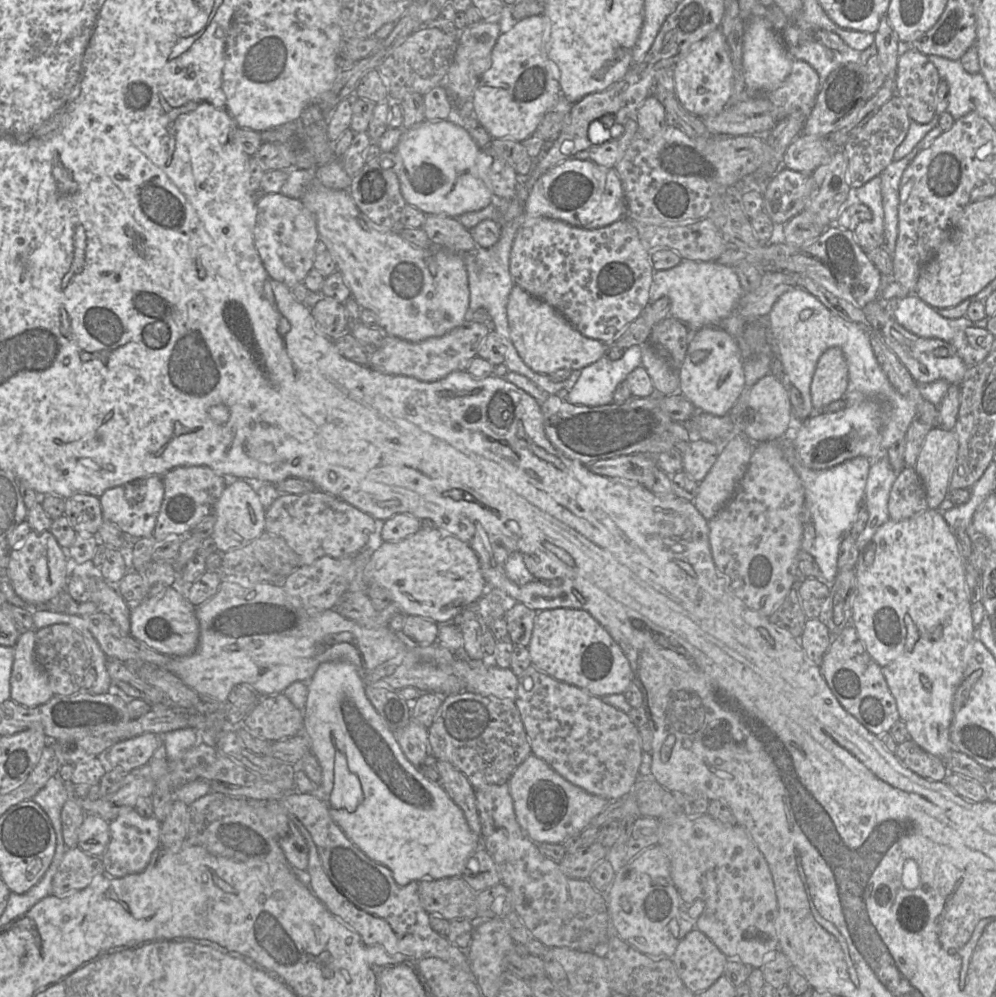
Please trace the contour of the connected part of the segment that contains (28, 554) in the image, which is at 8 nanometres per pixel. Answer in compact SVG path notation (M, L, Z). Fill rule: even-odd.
M31 530L18 548L9 550L5 578L15 593L31 606L44 606L66 590L69 576L69 559L50 530L43 532Z

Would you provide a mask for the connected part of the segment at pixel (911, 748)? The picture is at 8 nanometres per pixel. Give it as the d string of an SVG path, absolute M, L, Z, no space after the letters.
M908 740L898 744L896 757L917 775L932 781L944 781L949 773L943 759L933 756Z

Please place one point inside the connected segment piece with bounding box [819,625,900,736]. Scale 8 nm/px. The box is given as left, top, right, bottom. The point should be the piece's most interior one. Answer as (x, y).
(857, 681)

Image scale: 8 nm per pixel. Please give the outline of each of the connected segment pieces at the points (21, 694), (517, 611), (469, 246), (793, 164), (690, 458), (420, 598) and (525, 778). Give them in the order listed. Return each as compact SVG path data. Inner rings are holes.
M35 630L22 631L14 646L14 662L10 678L10 699L25 707L47 702L52 696L47 675L38 664L35 653Z
M511 602L505 614L508 639L515 646L527 647L532 636L537 612L520 602Z
M426 215L422 229L432 245L442 246L452 252L465 253L477 247L470 231L457 218Z
M800 134L787 148L782 165L788 169L812 174L817 167L829 161L833 153L839 149L834 149L828 137L816 137L807 134Z
M695 438L683 455L683 471L696 482L702 481L719 455L719 447L702 438Z
M438 528L430 530L419 529L419 531L417 531L415 534L397 542L383 541L378 549L373 551L370 556L369 561L364 569L364 579L366 582L366 588L368 583L377 583L386 588L391 595L391 601L400 607L404 615L420 616L432 620L439 625L450 623L455 620L466 607L474 604L488 589L481 572L478 557L475 552L466 543Z
M532 753L515 769L508 787L516 819L536 844L563 843L567 838L581 833L609 803L607 799L572 784Z

